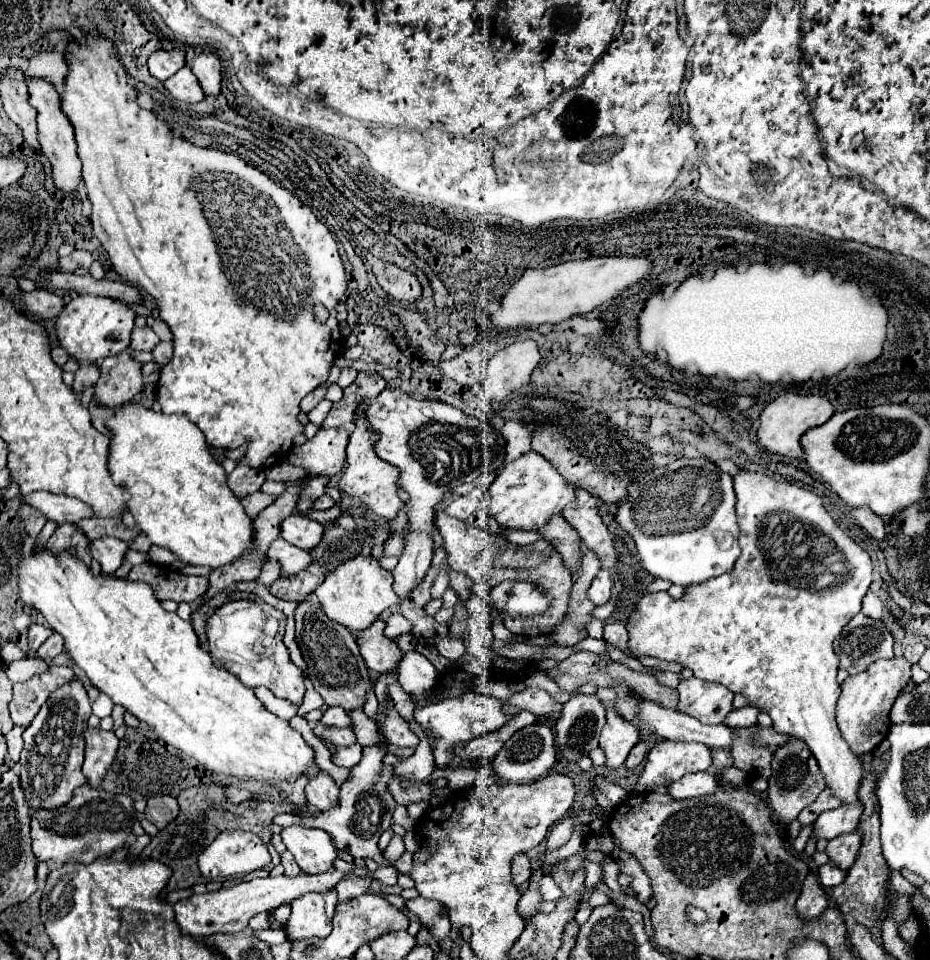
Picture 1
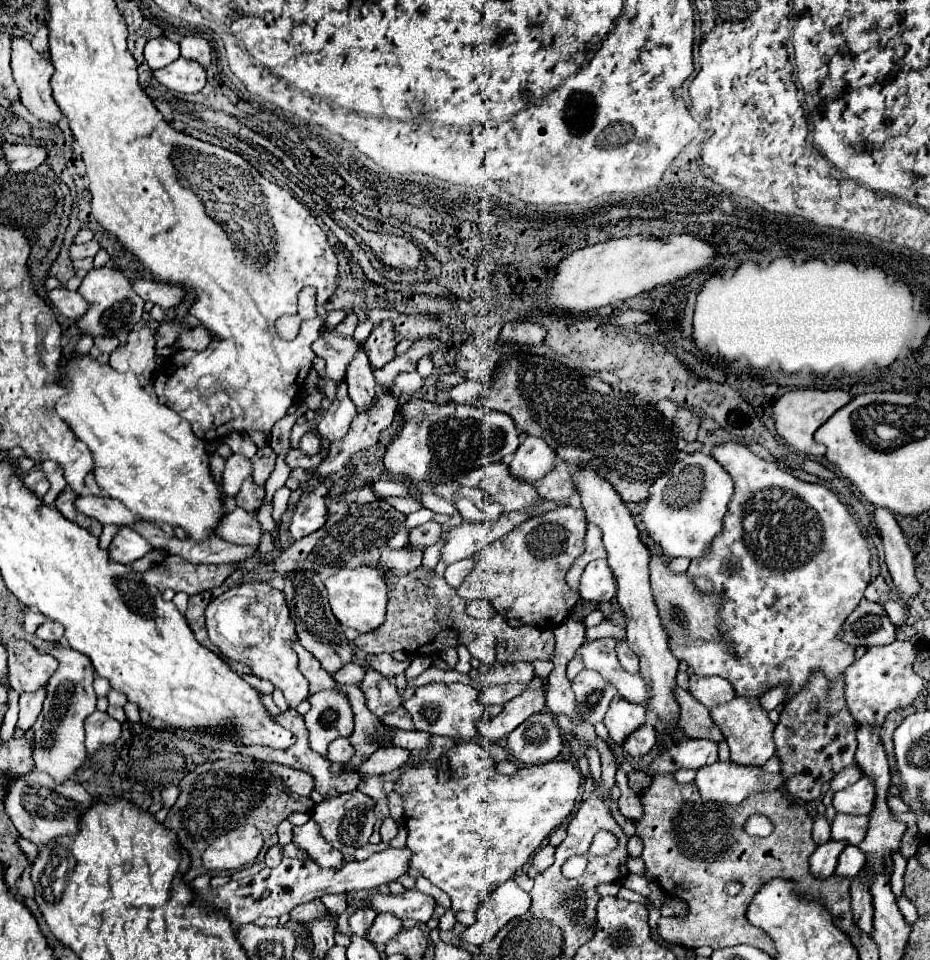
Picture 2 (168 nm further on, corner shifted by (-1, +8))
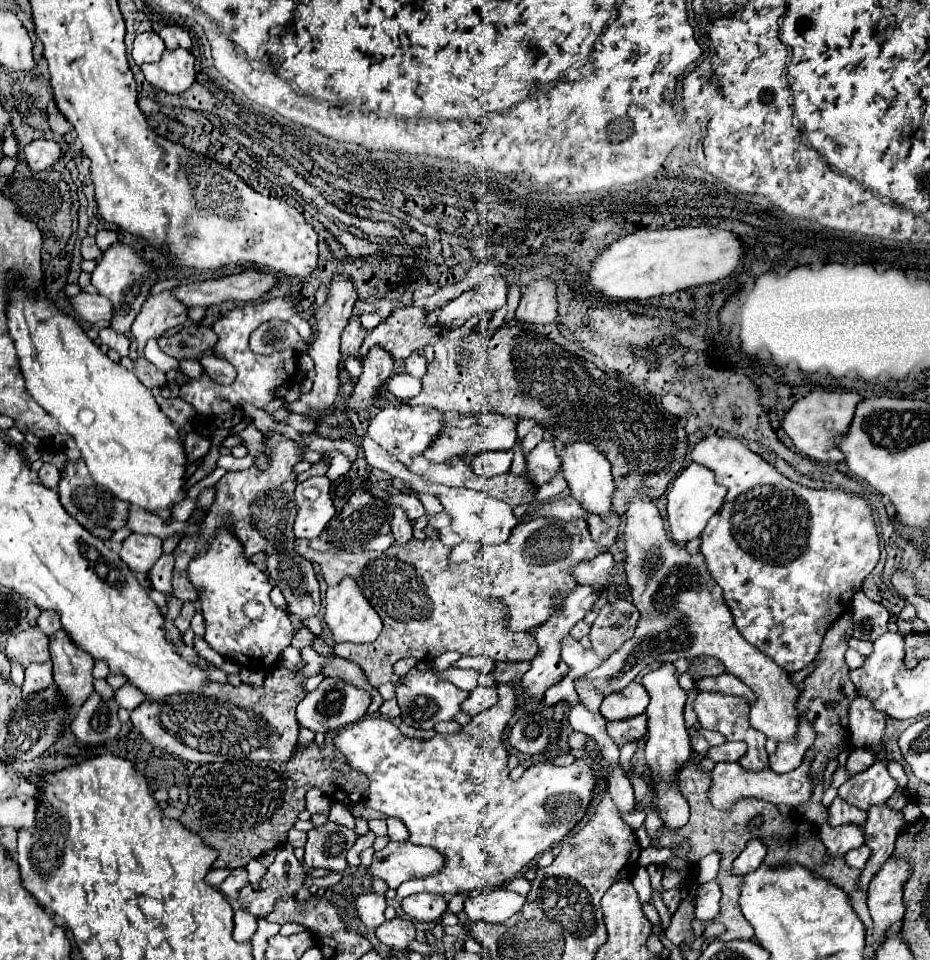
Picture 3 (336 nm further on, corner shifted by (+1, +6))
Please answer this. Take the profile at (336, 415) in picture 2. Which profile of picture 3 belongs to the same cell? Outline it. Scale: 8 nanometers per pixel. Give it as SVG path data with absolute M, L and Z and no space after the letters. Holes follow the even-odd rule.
M336 274L332 276L332 284L328 288L328 298L322 306L316 306L314 310L314 320L316 320L316 332L314 332L314 340L308 348L308 356L314 360L314 374L310 376L312 378L312 390L302 394L298 398L298 402L292 402L288 404L292 412L298 412L298 414L304 414L304 412L312 412L312 414L320 414L324 412L326 408L330 408L334 404L334 398L338 394L338 386L340 386L340 380L338 380L338 362L340 362L340 332L344 330L348 318L352 316L352 308L354 308L354 302L358 300L358 294L356 294L356 288L352 286L352 280L344 274Z

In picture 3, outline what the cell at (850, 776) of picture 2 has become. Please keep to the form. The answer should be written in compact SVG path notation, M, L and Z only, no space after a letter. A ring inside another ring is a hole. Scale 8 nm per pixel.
M854 750L846 762L846 768L848 768L850 776L854 776L858 772L864 772L874 762L876 762L874 750Z

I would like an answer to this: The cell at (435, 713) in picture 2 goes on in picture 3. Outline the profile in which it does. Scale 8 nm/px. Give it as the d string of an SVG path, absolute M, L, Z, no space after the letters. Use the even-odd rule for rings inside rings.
M412 668L398 682L400 684L396 686L396 700L398 700L398 706L402 710L400 718L406 724L410 724L414 728L422 728L422 730L432 730L432 726L436 722L452 720L452 716L456 712L460 712L460 704L468 698L468 692L464 692L458 686L454 686L452 682L444 680L434 670L416 670L416 668Z

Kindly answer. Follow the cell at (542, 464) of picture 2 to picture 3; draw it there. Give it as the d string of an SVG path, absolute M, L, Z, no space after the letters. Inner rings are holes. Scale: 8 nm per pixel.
M538 424L526 434L526 438L524 438L524 442L522 442L524 454L528 454L528 452L542 440L542 434L544 434L544 430L542 430L542 426L538 426Z

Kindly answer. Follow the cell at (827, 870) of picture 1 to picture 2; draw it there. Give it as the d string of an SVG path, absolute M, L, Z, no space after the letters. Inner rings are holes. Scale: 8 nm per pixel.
M846 846L838 858L838 866L834 874L854 878L862 870L864 862L866 862L866 856L860 852L858 846Z

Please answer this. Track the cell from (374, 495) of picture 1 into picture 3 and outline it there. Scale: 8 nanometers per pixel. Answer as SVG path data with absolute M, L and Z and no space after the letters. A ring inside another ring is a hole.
M352 316L350 322L346 324L346 330L342 330L342 338L340 338L342 340L342 352L354 352L354 354L358 354L364 336L366 336L366 330L362 328L360 318Z

